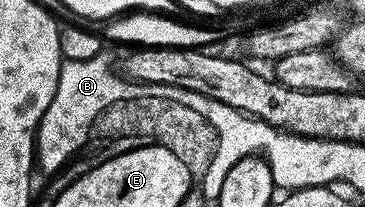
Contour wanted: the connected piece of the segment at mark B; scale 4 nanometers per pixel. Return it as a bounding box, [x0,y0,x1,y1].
[36,51,218,176]

